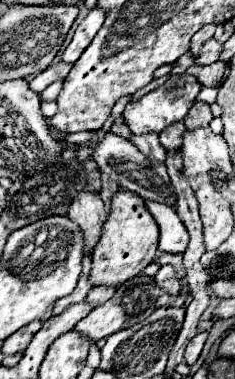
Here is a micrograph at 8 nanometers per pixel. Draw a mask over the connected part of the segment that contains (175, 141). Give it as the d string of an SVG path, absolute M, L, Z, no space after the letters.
M177 122L177 124L171 124L169 128L165 128L165 132L159 134L161 138L161 146L165 150L179 150L181 148L181 134L185 132L185 124L183 122Z

